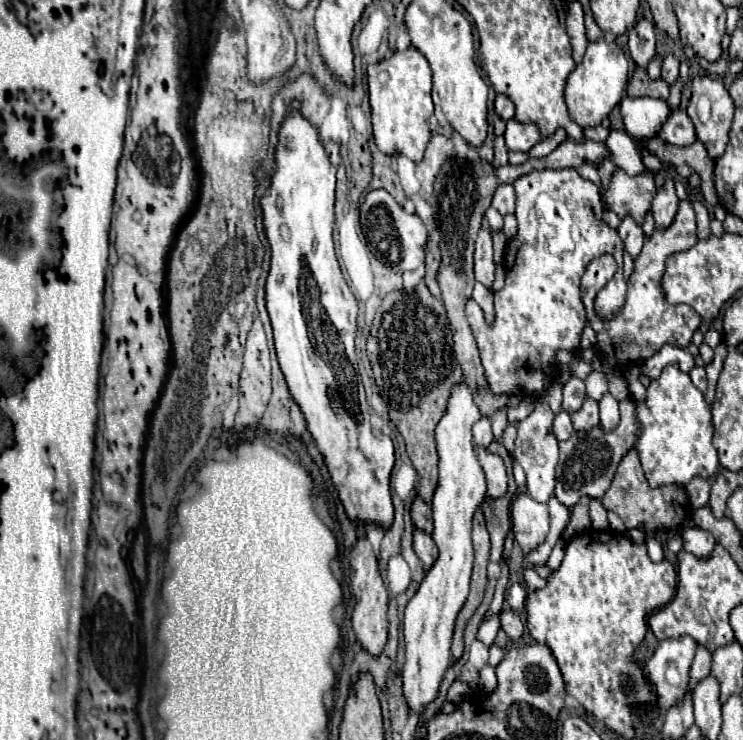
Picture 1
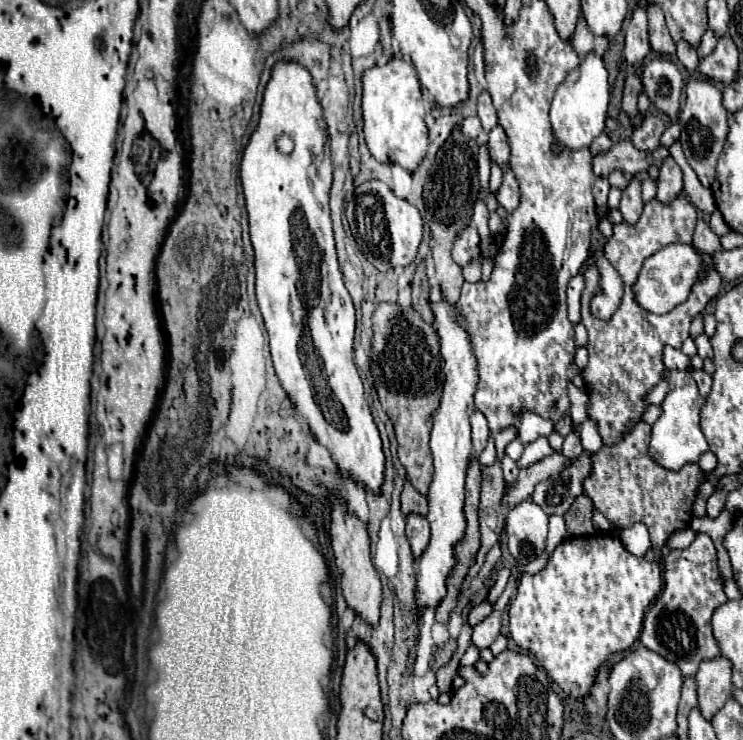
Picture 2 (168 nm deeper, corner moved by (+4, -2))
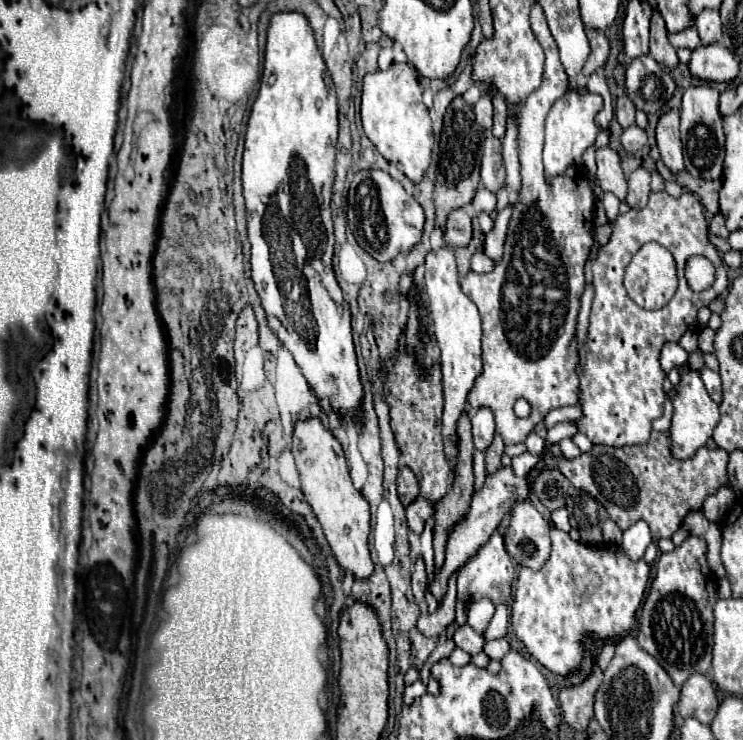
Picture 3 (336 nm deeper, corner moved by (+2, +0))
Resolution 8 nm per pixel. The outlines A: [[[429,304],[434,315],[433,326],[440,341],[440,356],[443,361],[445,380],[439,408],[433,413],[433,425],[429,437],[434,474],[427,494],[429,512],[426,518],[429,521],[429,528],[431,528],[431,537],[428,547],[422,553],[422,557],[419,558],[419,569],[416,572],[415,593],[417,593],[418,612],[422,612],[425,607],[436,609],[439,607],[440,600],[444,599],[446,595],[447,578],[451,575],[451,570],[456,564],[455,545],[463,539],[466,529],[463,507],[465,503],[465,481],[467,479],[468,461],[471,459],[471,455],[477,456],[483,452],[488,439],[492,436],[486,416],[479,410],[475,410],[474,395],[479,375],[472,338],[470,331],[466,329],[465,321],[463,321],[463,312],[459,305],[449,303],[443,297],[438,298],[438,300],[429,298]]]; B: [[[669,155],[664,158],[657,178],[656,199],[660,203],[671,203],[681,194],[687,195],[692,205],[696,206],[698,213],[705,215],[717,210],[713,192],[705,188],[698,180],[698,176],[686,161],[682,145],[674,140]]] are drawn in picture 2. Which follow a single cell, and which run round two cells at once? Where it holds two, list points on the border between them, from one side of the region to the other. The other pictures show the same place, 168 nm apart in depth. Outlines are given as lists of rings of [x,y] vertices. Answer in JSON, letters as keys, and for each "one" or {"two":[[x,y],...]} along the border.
{"A":{"two":[[475,410],[470,416],[470,441],[474,453]]},"B":{"two":[[668,155],[680,169],[684,193]]}}

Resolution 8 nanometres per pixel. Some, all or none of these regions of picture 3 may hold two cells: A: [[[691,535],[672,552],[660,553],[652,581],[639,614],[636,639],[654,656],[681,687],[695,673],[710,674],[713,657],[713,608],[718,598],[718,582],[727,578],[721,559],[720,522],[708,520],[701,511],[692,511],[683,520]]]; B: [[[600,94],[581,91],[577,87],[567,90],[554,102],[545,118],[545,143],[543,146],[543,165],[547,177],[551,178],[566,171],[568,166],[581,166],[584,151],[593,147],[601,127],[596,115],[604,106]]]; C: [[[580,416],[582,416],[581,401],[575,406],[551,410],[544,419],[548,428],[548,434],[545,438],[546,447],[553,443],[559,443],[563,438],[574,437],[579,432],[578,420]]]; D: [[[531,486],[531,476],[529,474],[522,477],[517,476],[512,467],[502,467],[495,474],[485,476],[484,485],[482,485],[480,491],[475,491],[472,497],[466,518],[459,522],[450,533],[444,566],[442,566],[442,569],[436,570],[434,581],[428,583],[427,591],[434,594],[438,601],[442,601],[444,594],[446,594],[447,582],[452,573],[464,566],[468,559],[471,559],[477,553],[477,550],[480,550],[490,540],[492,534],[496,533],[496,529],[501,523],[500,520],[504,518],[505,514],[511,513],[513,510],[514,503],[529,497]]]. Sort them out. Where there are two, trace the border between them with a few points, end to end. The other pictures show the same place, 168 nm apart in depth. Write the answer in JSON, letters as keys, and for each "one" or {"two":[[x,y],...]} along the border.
{"A":{"two":[[691,535],[698,535],[706,543],[707,565],[717,579]]},"B":"one","C":{"two":[[577,421],[570,419],[556,422],[548,429]]},"D":"one"}

